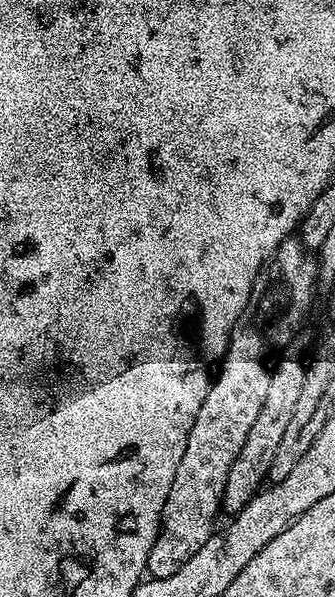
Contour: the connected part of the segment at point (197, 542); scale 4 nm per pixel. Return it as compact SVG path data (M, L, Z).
M265 364L260 367L254 367L254 365L220 365L216 376L211 380L208 395L204 399L204 403L200 403L200 415L196 415L196 423L192 423L192 431L188 435L188 443L184 447L184 455L180 458L180 467L176 467L176 479L172 479L172 491L168 491L168 499L164 503L162 526L158 529L158 538L148 555L148 563L146 564L150 577L176 575L176 571L180 571L180 567L184 567L184 563L188 563L188 559L192 558L192 555L195 555L196 551L199 551L210 535L215 532L216 525L214 525L214 520L217 519L218 513L220 514L224 483L228 479L228 467L232 467L232 459L236 459L236 455L240 455L240 447L244 447L244 439L248 439L248 430L251 429L252 422L256 420L256 415L260 415L260 407L264 407L264 391L268 389L269 378L270 373Z

